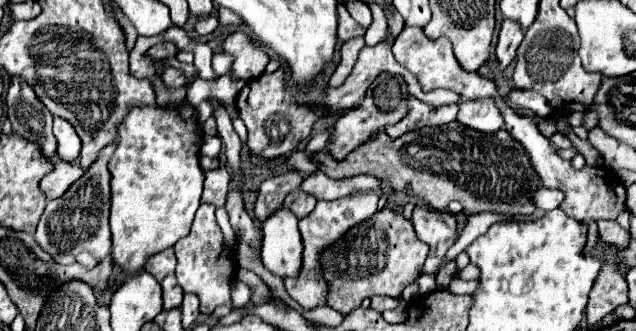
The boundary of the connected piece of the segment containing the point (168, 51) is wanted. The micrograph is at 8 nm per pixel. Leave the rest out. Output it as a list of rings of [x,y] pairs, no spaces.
[[[161,42],[161,44],[155,44],[153,48],[149,48],[147,54],[149,54],[151,58],[157,58],[157,60],[163,60],[163,58],[175,58],[177,46],[175,46],[173,42]]]

